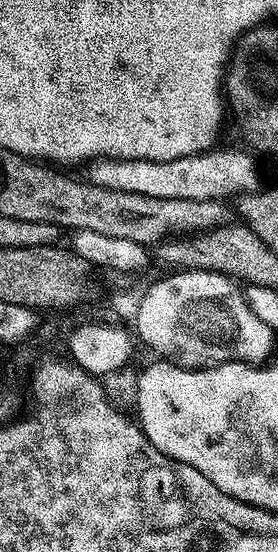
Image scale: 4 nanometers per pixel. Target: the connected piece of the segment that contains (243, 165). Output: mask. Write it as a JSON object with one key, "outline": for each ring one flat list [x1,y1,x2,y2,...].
{"outline":[[209,148,203,154,191,154,165,162,137,158,94,158,87,163,86,178,98,188,110,188,162,200,224,200,227,199,227,194,251,191,256,182,253,155,242,154,238,150,216,149]]}

